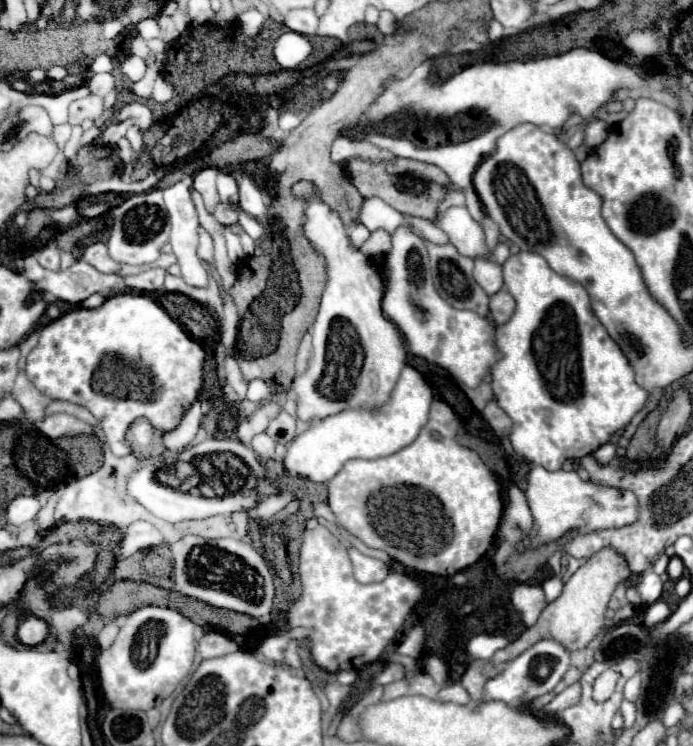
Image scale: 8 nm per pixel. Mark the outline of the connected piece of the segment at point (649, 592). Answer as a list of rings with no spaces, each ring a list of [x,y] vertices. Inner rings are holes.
[[[644,571],[642,573],[642,581],[640,581],[640,585],[636,589],[638,589],[642,601],[646,605],[652,605],[654,601],[660,599],[660,595],[664,591],[664,581],[654,571]]]

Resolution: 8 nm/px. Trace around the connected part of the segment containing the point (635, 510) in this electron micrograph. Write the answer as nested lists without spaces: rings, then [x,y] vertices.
[[[532,467],[532,471],[528,473],[526,499],[536,523],[536,533],[530,537],[528,549],[538,549],[550,541],[558,541],[570,531],[586,535],[600,529],[624,527],[634,523],[640,515],[640,505],[632,491],[582,481],[576,471],[562,471],[562,469],[546,471],[544,467]]]

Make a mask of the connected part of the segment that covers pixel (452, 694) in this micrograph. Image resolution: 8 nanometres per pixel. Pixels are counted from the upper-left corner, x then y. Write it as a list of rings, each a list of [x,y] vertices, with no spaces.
[[[452,683],[452,685],[444,687],[444,689],[438,693],[438,699],[440,699],[440,701],[460,703],[460,705],[470,703],[470,695],[468,695],[468,691],[464,691],[464,687],[460,687],[460,683]]]

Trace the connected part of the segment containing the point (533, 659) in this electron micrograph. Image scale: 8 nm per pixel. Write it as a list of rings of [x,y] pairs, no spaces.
[[[542,639],[536,645],[532,645],[528,651],[524,651],[520,657],[510,661],[508,667],[498,677],[490,679],[484,685],[484,701],[500,699],[510,705],[526,705],[532,699],[552,691],[556,683],[564,677],[564,673],[570,669],[570,661],[572,661],[572,653],[564,645],[552,639]]]

